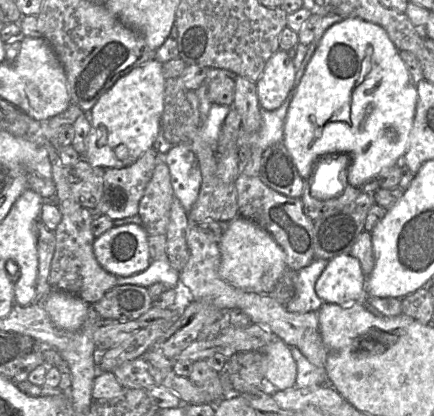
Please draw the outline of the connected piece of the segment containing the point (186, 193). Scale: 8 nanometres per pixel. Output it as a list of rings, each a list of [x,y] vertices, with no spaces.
[[[173,146],[164,155],[174,195],[188,213],[196,202],[201,185],[202,174],[194,152],[187,146]]]

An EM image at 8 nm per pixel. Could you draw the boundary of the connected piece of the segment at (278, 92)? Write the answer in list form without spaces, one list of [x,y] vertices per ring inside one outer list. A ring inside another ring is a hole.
[[[286,51],[273,54],[256,82],[260,107],[278,109],[288,96],[295,80],[296,68]]]

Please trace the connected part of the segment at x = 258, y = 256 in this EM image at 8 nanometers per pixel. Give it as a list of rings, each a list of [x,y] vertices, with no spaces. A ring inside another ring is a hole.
[[[237,216],[229,222],[219,242],[219,275],[230,285],[244,291],[269,294],[287,268],[282,248],[257,223]]]

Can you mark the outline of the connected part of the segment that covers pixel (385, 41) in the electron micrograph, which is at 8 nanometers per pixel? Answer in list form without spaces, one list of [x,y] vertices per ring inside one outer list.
[[[345,18],[343,21],[332,25],[323,35],[309,64],[307,65],[297,91],[289,105],[284,122],[283,143],[287,148],[300,176],[304,180],[311,179],[311,183],[321,191],[322,187],[319,184],[318,180],[316,179],[315,183],[313,182],[314,173],[316,172],[315,161],[320,156],[337,150],[349,150],[352,152],[353,161],[350,162],[349,169],[345,168],[344,177],[346,184],[356,188],[360,188],[364,183],[376,177],[382,169],[397,165],[402,160],[402,157],[408,147],[409,135],[413,126],[418,98],[416,84],[417,83],[411,80],[409,71],[399,55],[399,50],[390,40],[387,32],[383,27],[362,20],[361,18]]]

